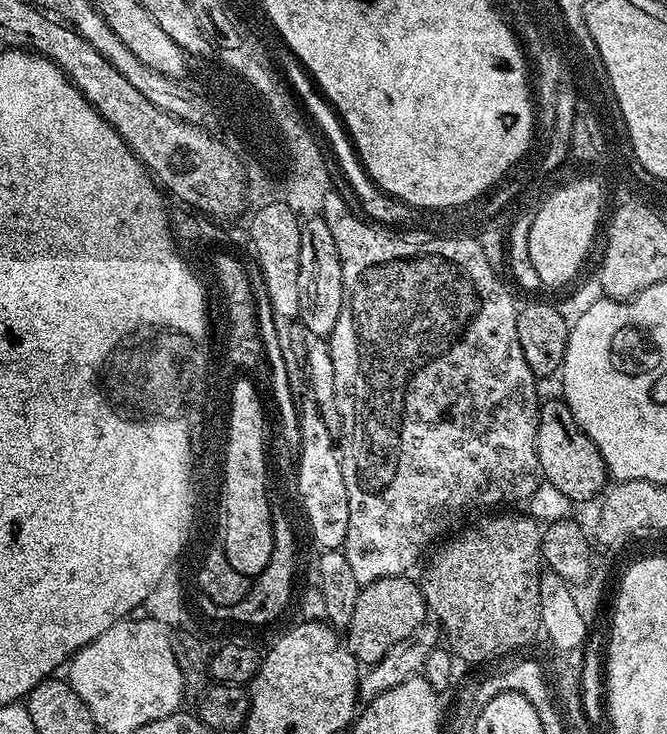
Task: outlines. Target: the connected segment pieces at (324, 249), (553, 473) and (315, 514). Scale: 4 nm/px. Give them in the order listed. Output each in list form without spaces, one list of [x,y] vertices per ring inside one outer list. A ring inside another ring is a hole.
[[[322,218],[316,220],[305,219],[300,226],[302,246],[298,254],[298,324],[305,328],[307,335],[331,336],[334,326],[338,322],[338,314],[342,314],[342,262],[338,254],[338,246],[334,246],[334,234],[330,234],[330,226]]]
[[[545,399],[541,403],[536,427],[536,449],[543,479],[558,486],[558,490],[562,490],[568,500],[592,500],[605,491],[610,477],[602,454],[598,446],[594,446],[592,439],[580,429],[574,414],[563,399]]]
[[[312,398],[299,401],[300,444],[298,459],[294,465],[296,488],[300,491],[300,504],[304,507],[304,516],[308,519],[308,528],[312,531],[312,540],[320,550],[340,550],[346,542],[346,530],[350,530],[350,498],[346,498],[346,482],[342,482],[342,466],[340,453],[334,434],[326,428],[325,419],[319,412],[319,407]]]

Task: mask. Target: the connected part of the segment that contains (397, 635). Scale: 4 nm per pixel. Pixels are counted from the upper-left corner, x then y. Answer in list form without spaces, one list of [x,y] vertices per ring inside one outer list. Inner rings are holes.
[[[407,575],[391,576],[363,585],[354,606],[354,618],[346,630],[346,643],[354,658],[364,666],[377,664],[386,650],[401,644],[429,615],[419,583]]]

